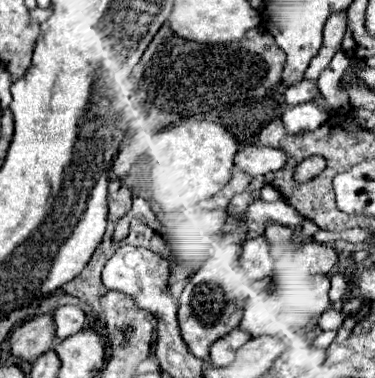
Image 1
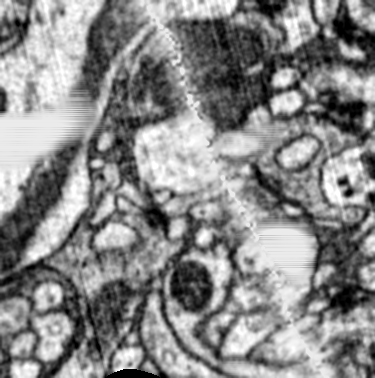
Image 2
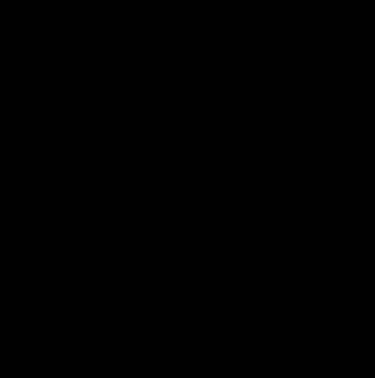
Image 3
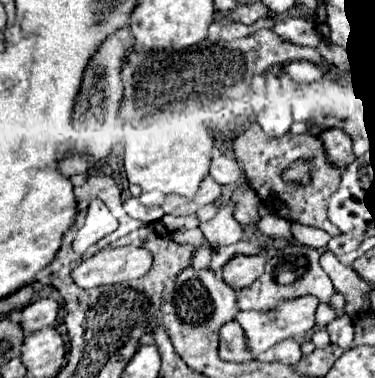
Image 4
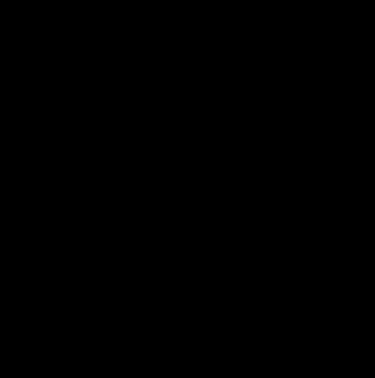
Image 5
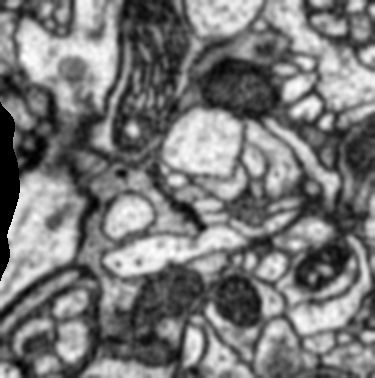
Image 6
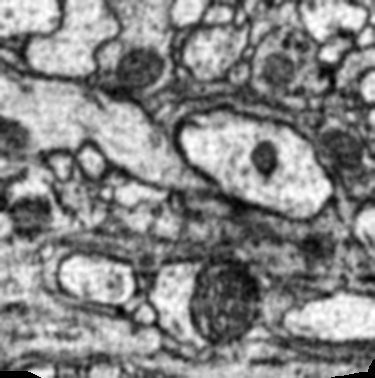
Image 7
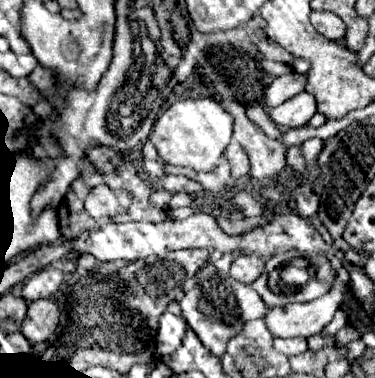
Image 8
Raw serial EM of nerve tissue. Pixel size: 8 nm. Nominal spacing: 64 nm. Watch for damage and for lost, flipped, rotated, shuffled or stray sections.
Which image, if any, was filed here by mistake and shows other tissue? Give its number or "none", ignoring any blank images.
7

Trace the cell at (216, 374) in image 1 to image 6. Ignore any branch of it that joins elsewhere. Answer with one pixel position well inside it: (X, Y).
(309, 319)

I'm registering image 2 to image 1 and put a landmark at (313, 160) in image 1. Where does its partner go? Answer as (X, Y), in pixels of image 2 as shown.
(301, 143)

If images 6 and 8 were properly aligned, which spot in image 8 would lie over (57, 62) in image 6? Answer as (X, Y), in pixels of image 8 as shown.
(55, 42)

